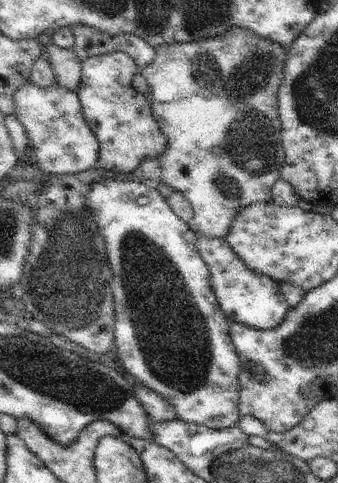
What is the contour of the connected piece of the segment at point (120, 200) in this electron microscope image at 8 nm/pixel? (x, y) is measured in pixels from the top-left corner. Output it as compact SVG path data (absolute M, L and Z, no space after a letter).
M100 178L100 180L96 180L96 182L91 184L92 188L90 188L90 192L88 192L88 196L84 200L86 200L88 208L92 210L90 214L92 214L92 220L96 222L94 229L97 229L104 236L104 240L106 240L106 254L108 254L108 260L110 260L110 267L113 273L112 290L114 290L114 309L116 310L114 350L117 357L122 361L129 378L164 396L164 399L168 400L176 410L179 420L183 422L199 423L208 426L210 429L218 430L237 426L238 420L241 418L238 404L242 389L242 367L234 344L230 340L230 332L228 332L229 319L221 310L216 294L213 292L212 278L210 278L208 266L200 258L200 254L196 250L196 235L190 230L191 226L188 226L188 223L185 223L174 214L154 185L137 181L135 178L122 180Z

